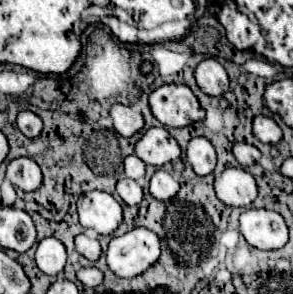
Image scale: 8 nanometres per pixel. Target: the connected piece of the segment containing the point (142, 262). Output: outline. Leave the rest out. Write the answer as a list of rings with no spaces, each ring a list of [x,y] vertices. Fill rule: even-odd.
[[[139,226],[109,242],[107,264],[119,278],[135,278],[147,272],[151,264],[157,264],[159,256],[161,256],[159,236]]]

